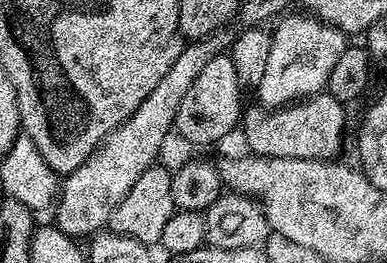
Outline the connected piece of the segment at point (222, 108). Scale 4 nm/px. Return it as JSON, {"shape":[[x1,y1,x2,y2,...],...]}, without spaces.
{"shape":[[228,55,211,59,211,63,199,71,195,83,191,83,187,95,183,95,183,103,179,103,179,111,173,120,176,136,193,145,213,145,223,140,236,125,238,128,242,120,241,96,243,90,239,78,235,76,235,63,231,63]]}

